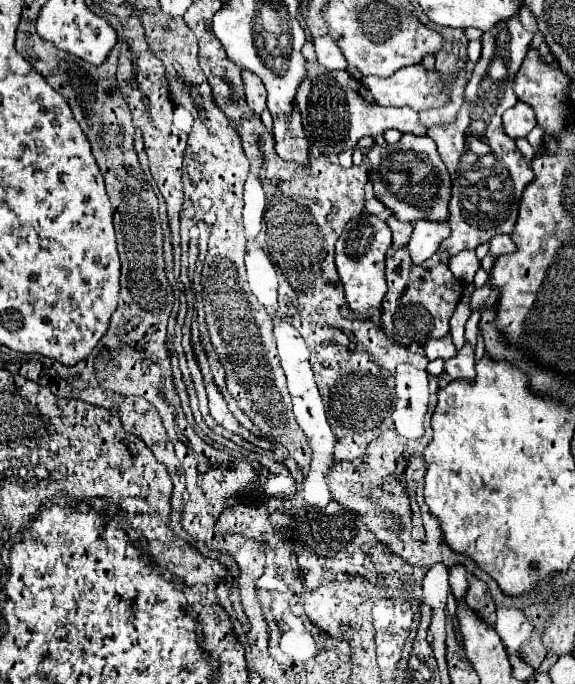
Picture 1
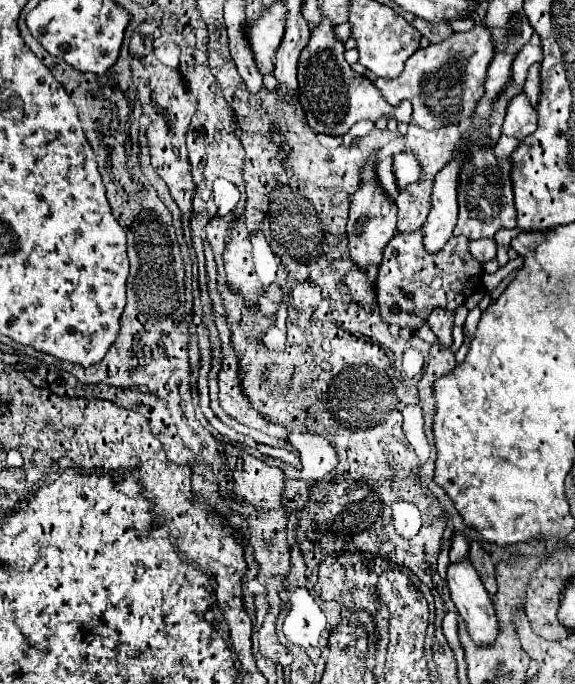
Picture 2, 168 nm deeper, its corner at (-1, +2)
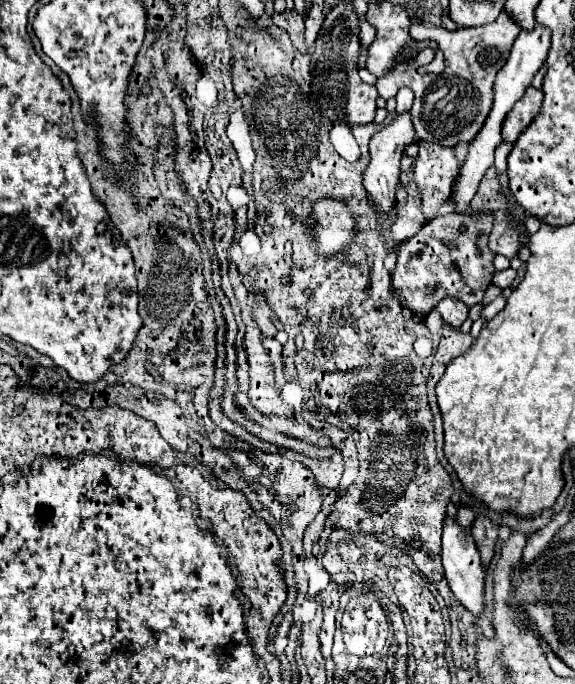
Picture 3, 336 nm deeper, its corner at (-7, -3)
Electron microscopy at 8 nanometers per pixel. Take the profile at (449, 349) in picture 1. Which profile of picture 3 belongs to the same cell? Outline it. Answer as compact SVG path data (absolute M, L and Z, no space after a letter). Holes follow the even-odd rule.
M454 298L442 300L442 302L436 306L436 310L442 314L444 322L446 322L450 328L454 328L454 330L458 330L458 328L462 326L462 322L468 318L468 306L462 304L460 300L454 300Z

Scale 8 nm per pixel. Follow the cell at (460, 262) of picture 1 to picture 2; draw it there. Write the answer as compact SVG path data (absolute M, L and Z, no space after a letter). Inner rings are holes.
M478 239L470 243L470 253L480 261L486 263L496 257L496 241L494 239Z

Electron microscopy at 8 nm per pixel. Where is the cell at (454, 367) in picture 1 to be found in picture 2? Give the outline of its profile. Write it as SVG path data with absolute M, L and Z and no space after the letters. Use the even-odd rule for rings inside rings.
M474 307L470 313L468 313L468 319L466 319L466 337L470 337L474 331L476 331L476 327L478 327L478 321L480 321L480 315L482 315L482 311L478 309L478 307Z

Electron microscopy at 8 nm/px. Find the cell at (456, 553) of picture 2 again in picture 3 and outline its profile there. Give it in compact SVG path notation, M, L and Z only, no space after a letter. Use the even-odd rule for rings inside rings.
M460 506L458 508L458 516L456 516L456 522L464 528L464 530L470 530L470 526L472 526L472 522L474 522L474 512L472 510L468 510L468 508L464 508L464 506Z

